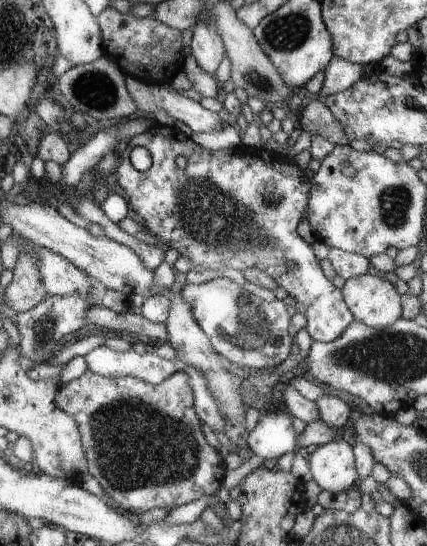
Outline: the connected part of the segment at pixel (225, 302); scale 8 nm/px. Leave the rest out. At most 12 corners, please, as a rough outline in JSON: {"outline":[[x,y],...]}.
{"outline":[[226,277],[181,293],[224,360],[272,370],[290,314]]}

